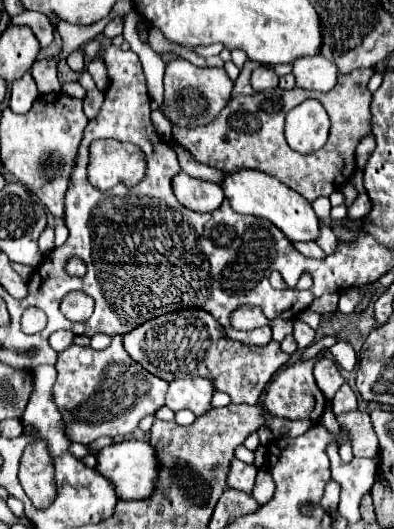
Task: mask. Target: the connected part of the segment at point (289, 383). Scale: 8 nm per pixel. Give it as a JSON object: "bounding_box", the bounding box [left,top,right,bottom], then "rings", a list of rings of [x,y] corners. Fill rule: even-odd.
{"bounding_box":[266,354,326,422],"rings":[[[318,354],[316,358],[312,360],[298,360],[296,364],[288,366],[288,368],[282,368],[274,380],[270,382],[268,386],[268,392],[266,392],[266,408],[270,414],[274,414],[276,418],[288,418],[288,420],[302,420],[302,418],[312,418],[318,422],[320,414],[324,412],[324,406],[326,406],[326,398],[324,394],[318,390],[316,382],[314,382],[314,376],[312,376],[312,366],[314,362],[322,358],[322,354]]]}

